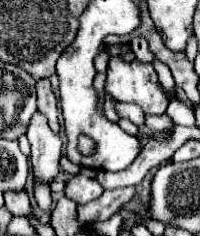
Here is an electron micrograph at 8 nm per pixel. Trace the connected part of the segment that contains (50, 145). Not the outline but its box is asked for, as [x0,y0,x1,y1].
[26,112,62,186]

